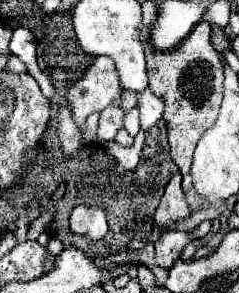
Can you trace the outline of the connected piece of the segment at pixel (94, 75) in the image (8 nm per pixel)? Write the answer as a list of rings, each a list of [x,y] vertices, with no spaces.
[[[96,57],[82,73],[82,77],[68,89],[68,103],[72,109],[72,119],[80,131],[86,127],[86,119],[90,113],[102,111],[108,107],[114,97],[122,91],[118,83],[118,73],[114,71],[114,63],[106,57]]]

